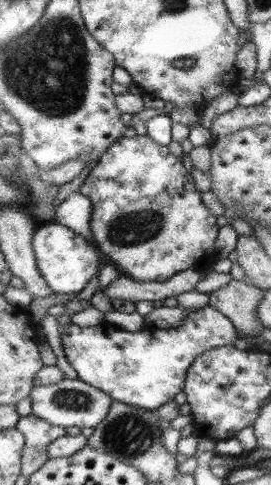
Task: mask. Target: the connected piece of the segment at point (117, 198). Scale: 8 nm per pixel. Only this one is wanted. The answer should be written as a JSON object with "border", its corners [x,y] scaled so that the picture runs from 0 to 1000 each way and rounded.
{"border":[[[542,278],[446,280],[424,289],[321,359],[292,396],[336,414],[328,474],[339,497],[446,565],[469,565],[494,579],[601,581],[690,555],[749,565],[793,540],[786,495],[801,487],[801,466],[786,439],[742,421],[705,359],[675,351],[661,326],[624,318],[616,301],[572,297]]]}

